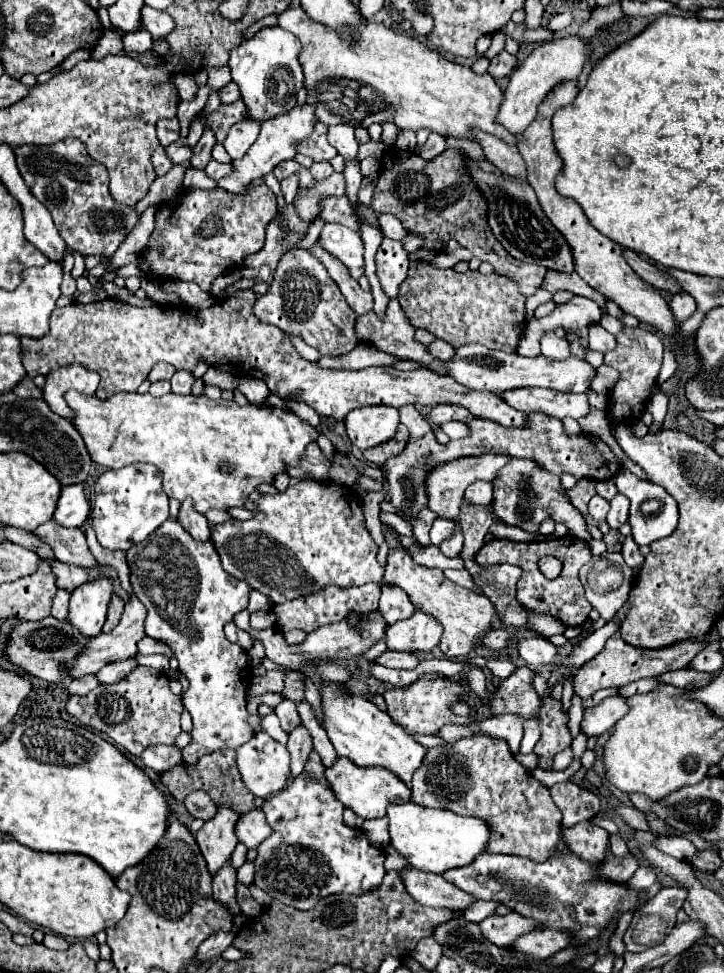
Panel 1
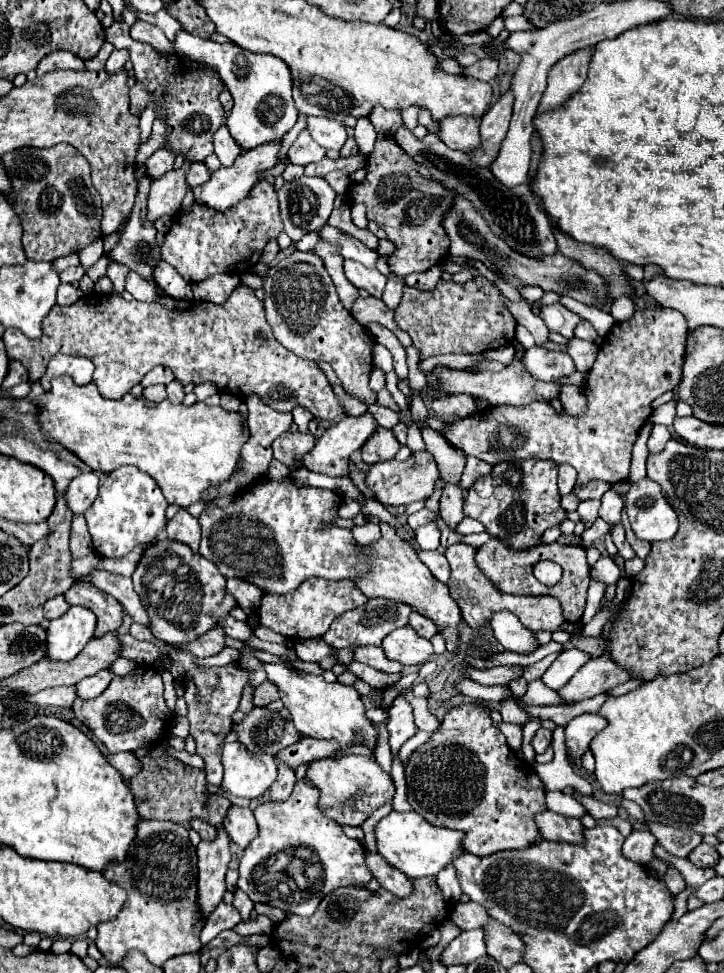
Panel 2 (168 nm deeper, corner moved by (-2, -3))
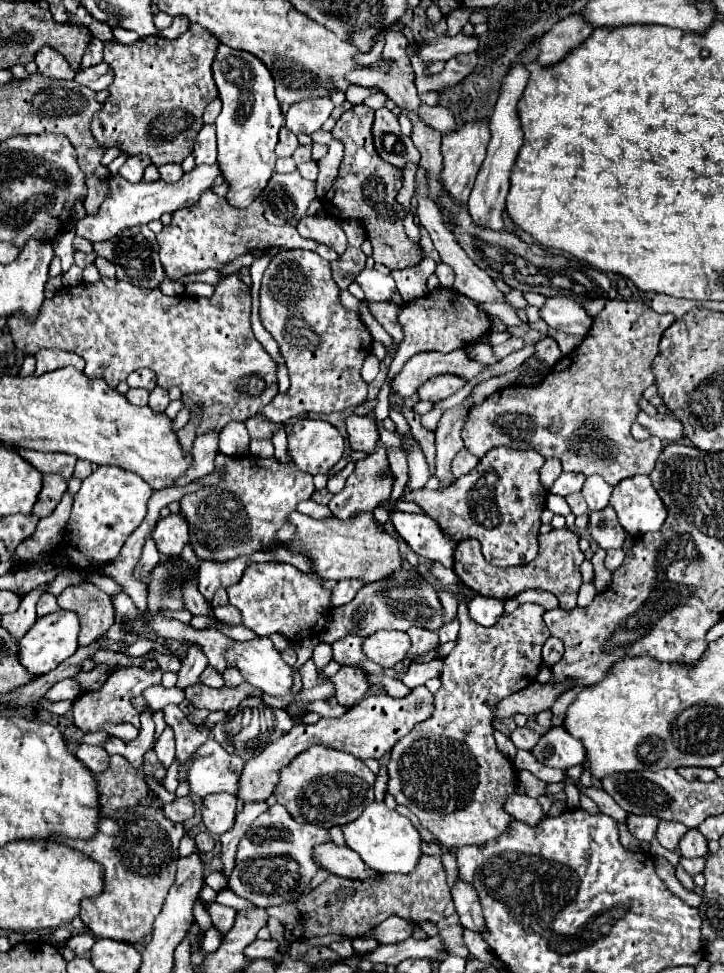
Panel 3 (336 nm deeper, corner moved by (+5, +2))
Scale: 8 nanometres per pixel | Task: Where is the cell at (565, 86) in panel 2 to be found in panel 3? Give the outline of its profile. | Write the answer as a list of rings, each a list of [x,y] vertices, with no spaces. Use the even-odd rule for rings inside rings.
[[[569,15],[541,37],[541,53],[537,63],[541,67],[553,67],[555,63],[563,61],[575,47],[579,47],[591,33],[593,27],[581,23],[577,15]]]

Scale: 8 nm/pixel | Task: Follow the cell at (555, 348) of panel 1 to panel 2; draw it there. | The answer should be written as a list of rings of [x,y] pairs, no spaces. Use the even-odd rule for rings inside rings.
[[[504,298],[504,306],[512,312],[512,316],[516,318],[518,324],[528,328],[528,332],[536,340],[536,346],[544,346],[548,342],[548,328],[542,322],[542,318],[532,312],[530,304],[526,304],[526,302],[512,302],[512,300]]]

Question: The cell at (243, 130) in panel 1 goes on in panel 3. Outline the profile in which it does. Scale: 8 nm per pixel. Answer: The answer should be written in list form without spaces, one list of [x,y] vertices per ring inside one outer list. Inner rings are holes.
[[[203,125],[203,129],[197,135],[193,155],[195,155],[197,165],[217,163],[217,137],[215,137],[215,127],[213,125]]]

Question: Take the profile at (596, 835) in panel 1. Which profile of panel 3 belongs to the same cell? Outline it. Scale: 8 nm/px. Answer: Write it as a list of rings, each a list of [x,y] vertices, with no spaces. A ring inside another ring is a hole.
[[[513,795],[513,799],[509,799],[509,803],[505,803],[505,811],[509,811],[509,815],[513,815],[513,819],[517,819],[529,827],[539,825],[541,819],[545,817],[545,811],[537,803],[537,799],[527,797],[527,795]]]

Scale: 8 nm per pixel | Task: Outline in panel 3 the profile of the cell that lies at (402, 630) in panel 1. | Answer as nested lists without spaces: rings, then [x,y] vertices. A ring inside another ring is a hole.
[[[377,631],[365,639],[363,651],[381,667],[395,667],[411,649],[411,639],[405,631]]]

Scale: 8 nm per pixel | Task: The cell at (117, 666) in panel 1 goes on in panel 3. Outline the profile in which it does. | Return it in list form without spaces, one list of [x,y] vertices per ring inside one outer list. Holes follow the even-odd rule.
[[[61,679],[45,693],[45,697],[51,701],[63,701],[63,699],[77,699],[81,693],[83,689],[77,679]]]

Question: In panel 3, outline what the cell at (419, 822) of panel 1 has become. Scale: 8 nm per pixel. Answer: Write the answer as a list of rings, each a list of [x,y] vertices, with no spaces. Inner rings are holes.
[[[371,803],[369,807],[365,807],[359,819],[343,827],[343,835],[347,847],[357,851],[361,859],[379,873],[411,873],[423,855],[423,839],[421,833],[413,827],[411,819],[387,809],[385,803]]]

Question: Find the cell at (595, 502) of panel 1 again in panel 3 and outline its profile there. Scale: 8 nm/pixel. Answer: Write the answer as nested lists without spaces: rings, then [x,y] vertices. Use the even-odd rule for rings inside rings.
[[[573,493],[573,495],[567,495],[565,499],[567,499],[569,507],[571,507],[571,513],[575,513],[575,515],[583,515],[583,513],[589,513],[589,507],[587,507],[587,503],[585,503],[585,499],[583,499],[583,495],[581,495],[581,493]]]

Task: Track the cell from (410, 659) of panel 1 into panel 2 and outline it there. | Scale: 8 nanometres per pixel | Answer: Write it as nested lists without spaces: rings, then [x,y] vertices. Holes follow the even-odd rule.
[[[364,646],[364,648],[354,648],[354,660],[356,662],[362,662],[366,666],[372,666],[374,670],[380,670],[380,672],[386,672],[386,674],[398,674],[402,672],[402,664],[400,662],[394,662],[394,660],[388,660],[382,652],[380,646]]]

